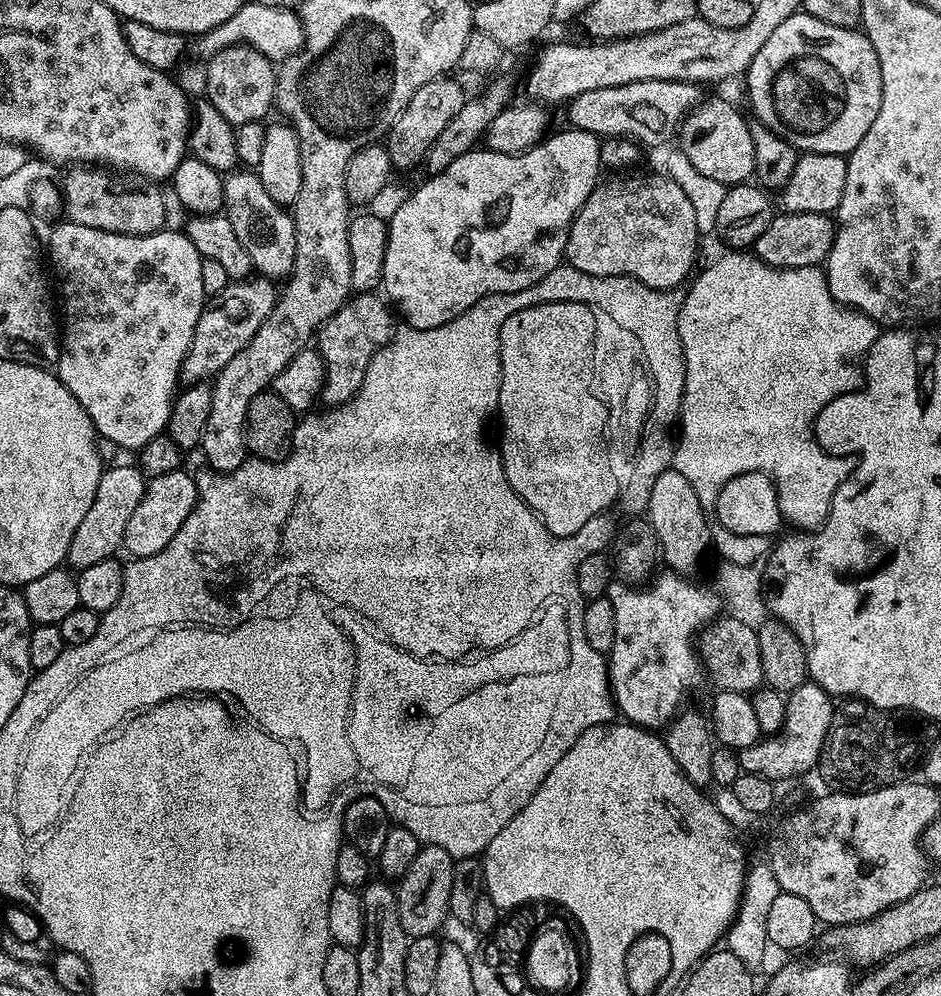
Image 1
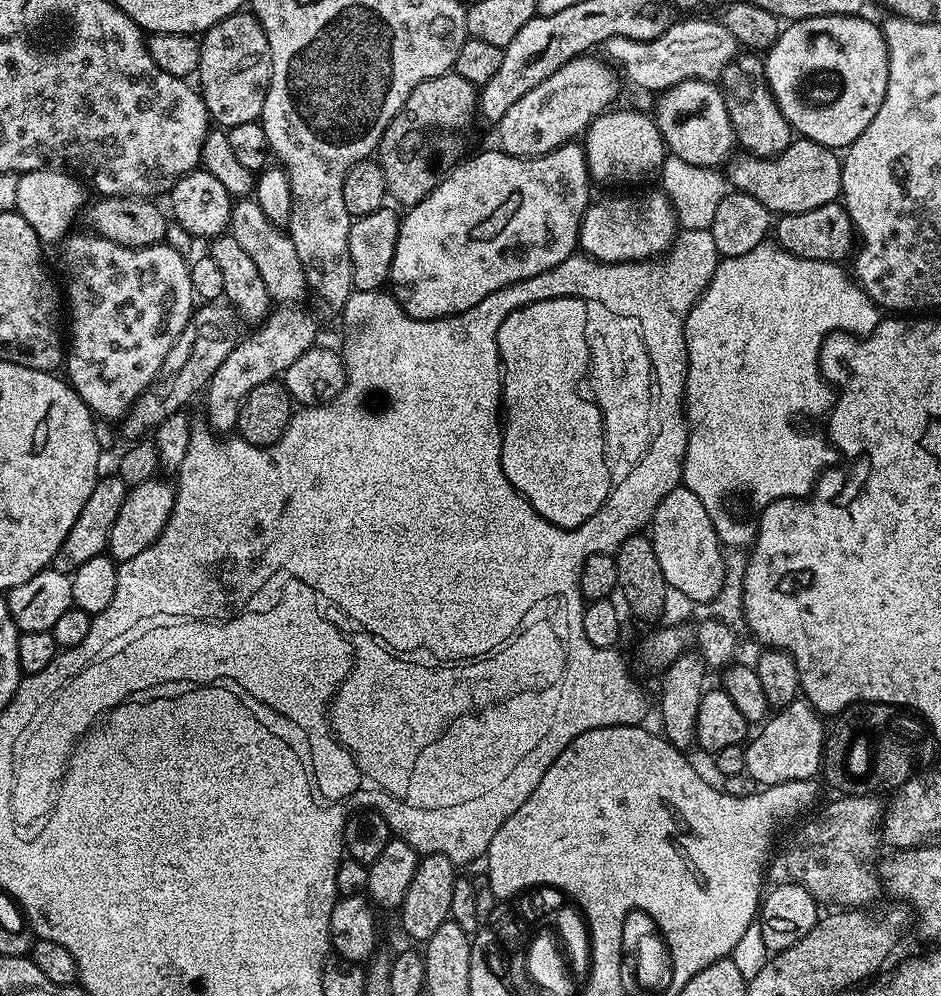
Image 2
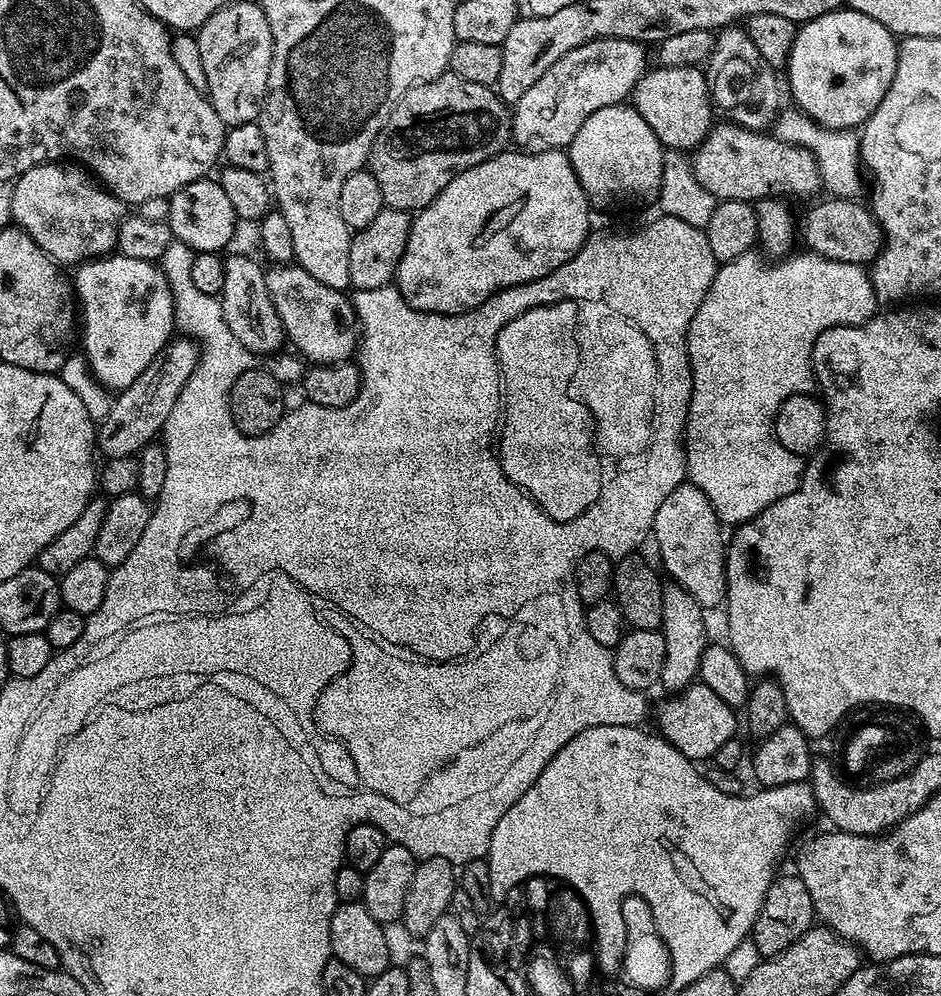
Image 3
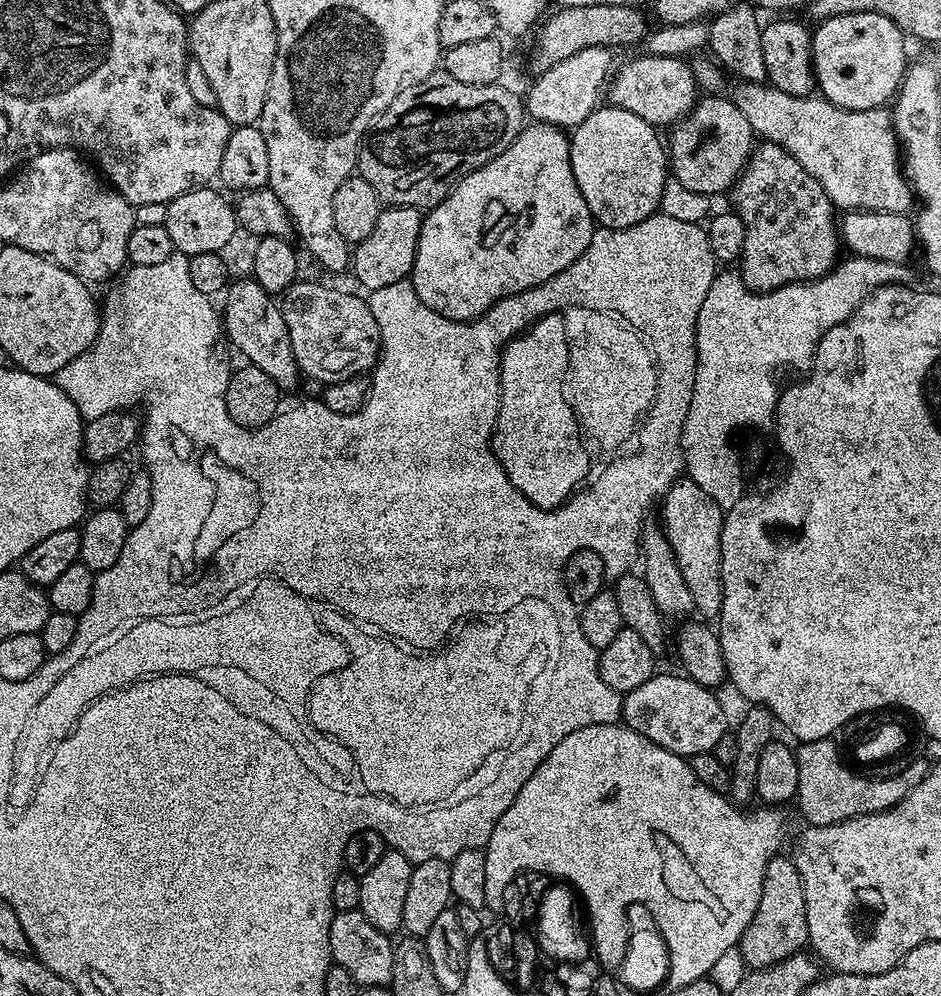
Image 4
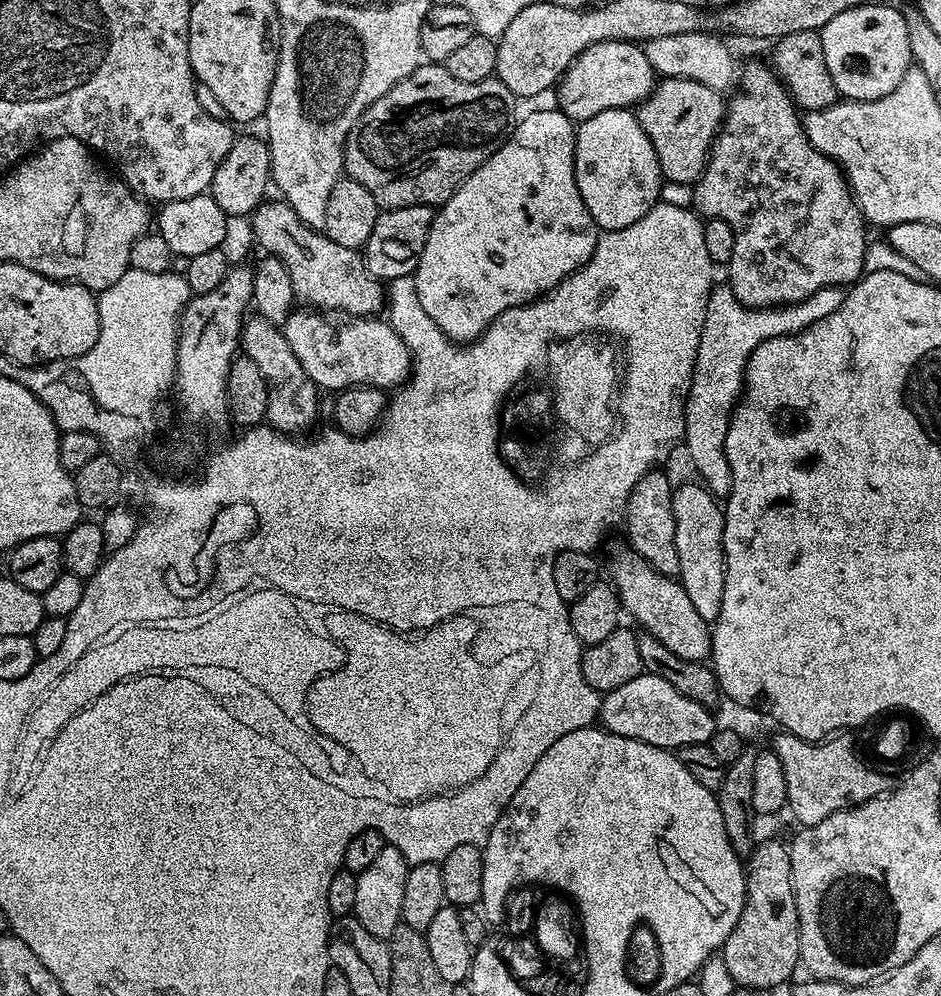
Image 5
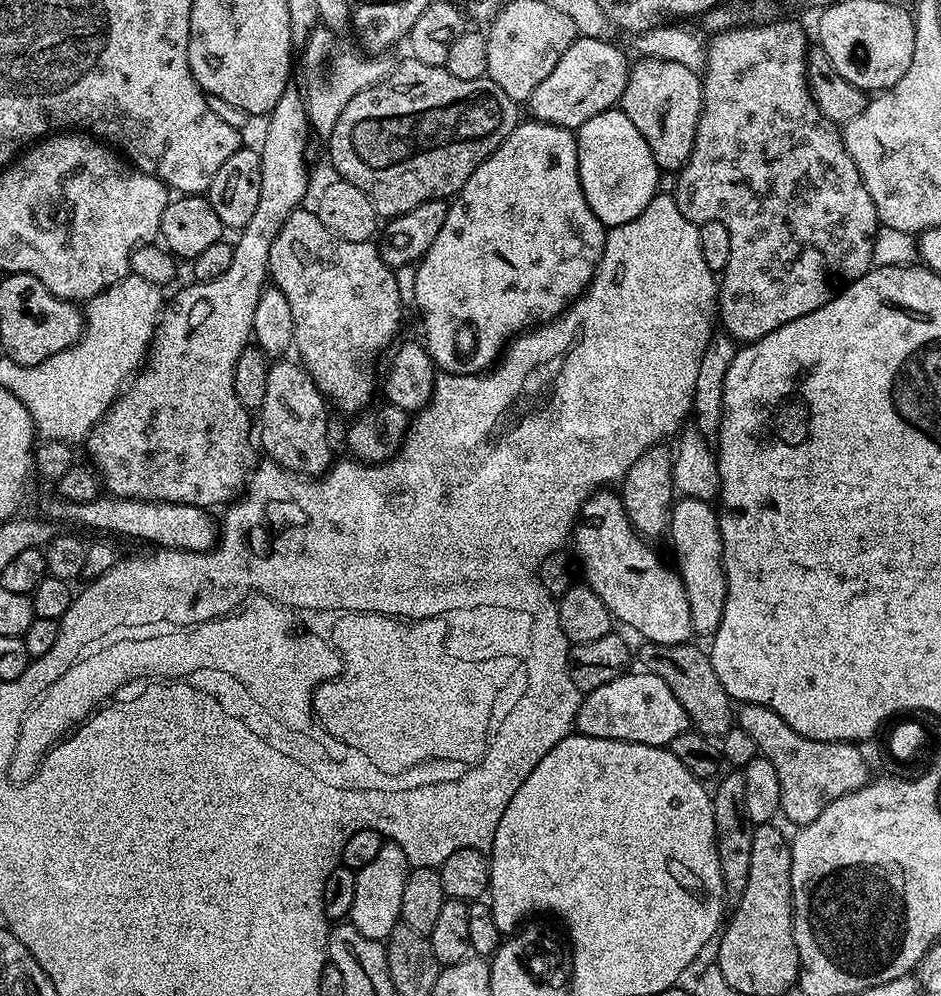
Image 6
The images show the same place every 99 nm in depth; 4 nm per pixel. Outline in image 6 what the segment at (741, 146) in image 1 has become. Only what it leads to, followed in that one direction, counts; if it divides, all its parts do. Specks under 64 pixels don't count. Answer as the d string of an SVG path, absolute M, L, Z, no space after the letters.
M580 36L570 46L570 50L566 50L566 54L562 54L562 58L558 58L558 66L554 66L554 70L550 70L550 75L542 81L538 90L534 90L532 97L526 101L527 107L532 107L531 115L544 124L575 130L583 126L590 118L615 109L619 105L622 94L626 90L629 67L630 60L624 57L623 50L615 48L608 38Z

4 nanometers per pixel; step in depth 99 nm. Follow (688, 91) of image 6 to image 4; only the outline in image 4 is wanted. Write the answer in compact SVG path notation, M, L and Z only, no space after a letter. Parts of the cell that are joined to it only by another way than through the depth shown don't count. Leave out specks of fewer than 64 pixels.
M708 94L697 99L692 111L671 125L669 132L672 133L666 136L666 155L671 179L682 182L694 194L709 198L731 189L754 147L754 133L750 122L746 122L746 114L724 94Z

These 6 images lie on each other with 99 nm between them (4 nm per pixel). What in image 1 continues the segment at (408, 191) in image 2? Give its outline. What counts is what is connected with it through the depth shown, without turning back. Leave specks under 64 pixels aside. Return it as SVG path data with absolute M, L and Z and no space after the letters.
M452 78L426 82L426 86L422 86L422 90L414 94L414 98L410 98L406 110L398 114L398 118L392 124L392 129L388 131L386 147L392 159L393 169L412 168L415 164L417 167L430 150L434 138L438 138L438 134L442 134L450 118L458 114L458 110L462 110L465 99L466 93L452 81Z

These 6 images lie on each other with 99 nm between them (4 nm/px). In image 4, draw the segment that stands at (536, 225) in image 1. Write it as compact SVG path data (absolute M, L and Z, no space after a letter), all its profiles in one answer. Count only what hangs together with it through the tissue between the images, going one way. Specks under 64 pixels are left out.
M532 122L520 129L512 145L506 150L502 150L502 154L498 154L478 170L461 178L456 187L448 193L447 198L424 216L410 279L418 298L422 298L422 302L426 302L426 306L430 306L430 310L451 320L477 320L482 313L490 310L490 306L494 302L518 294L522 290L530 290L534 286L554 278L554 274L566 270L566 266L570 266L570 262L574 262L578 258L578 254L582 254L582 250L586 250L586 246L590 246L593 231L594 221L590 214L590 206L586 206L586 198L582 198L582 190L578 190L578 182L574 182L574 170L570 162L569 137L553 124Z

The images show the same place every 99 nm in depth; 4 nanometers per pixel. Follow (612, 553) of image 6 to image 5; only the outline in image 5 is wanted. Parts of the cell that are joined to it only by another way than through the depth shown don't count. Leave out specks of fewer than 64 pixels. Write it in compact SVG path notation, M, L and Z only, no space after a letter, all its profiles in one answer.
M631 550L620 552L612 560L610 583L620 597L625 613L628 612L641 624L643 631L653 635L662 646L679 658L692 661L707 661L712 655L712 628L703 620L690 603L690 597L680 585L679 579L663 576L650 562Z

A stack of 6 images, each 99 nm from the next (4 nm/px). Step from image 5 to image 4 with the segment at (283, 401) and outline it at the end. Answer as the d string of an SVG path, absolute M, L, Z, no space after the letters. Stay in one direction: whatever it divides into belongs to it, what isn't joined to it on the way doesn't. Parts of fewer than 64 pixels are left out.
M245 278L245 280L240 280L235 284L236 281L227 289L228 301L225 302L224 308L222 304L222 328L227 339L228 336L232 339L233 346L245 356L243 359L247 363L262 370L262 374L267 374L281 390L294 387L299 380L302 380L302 373L296 364L294 350L290 346L290 330L286 330L286 322L280 312L280 304L277 301L272 301L275 300L273 293L262 290L262 286L258 286L256 280Z

